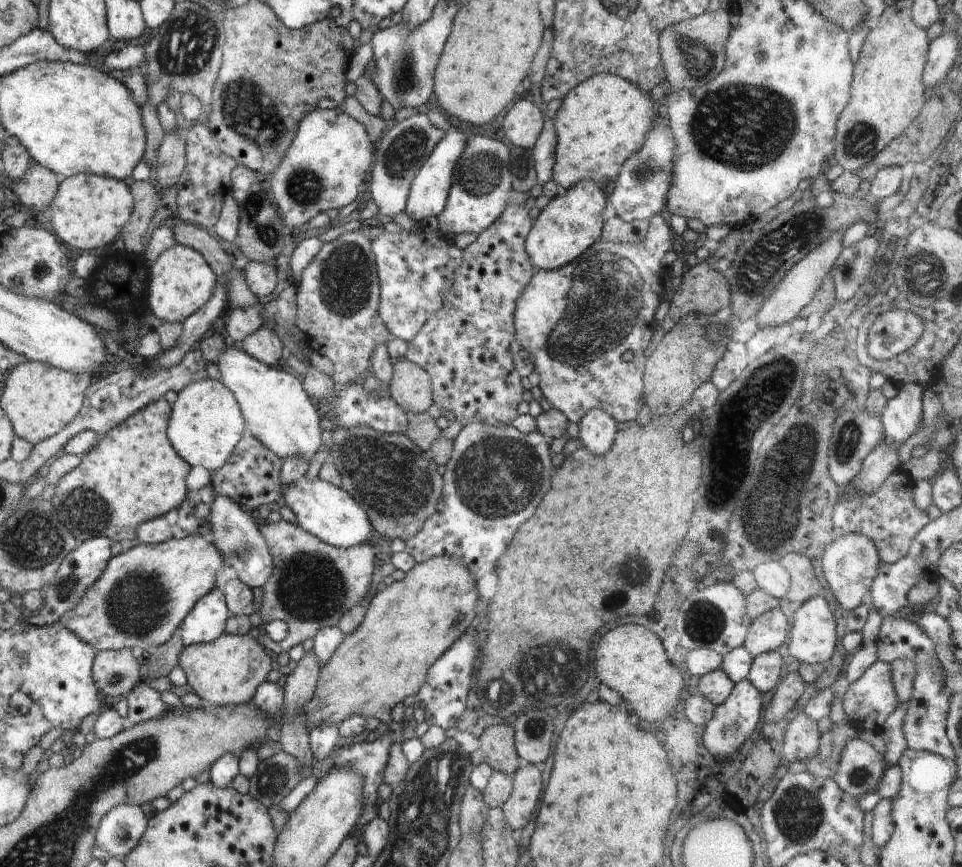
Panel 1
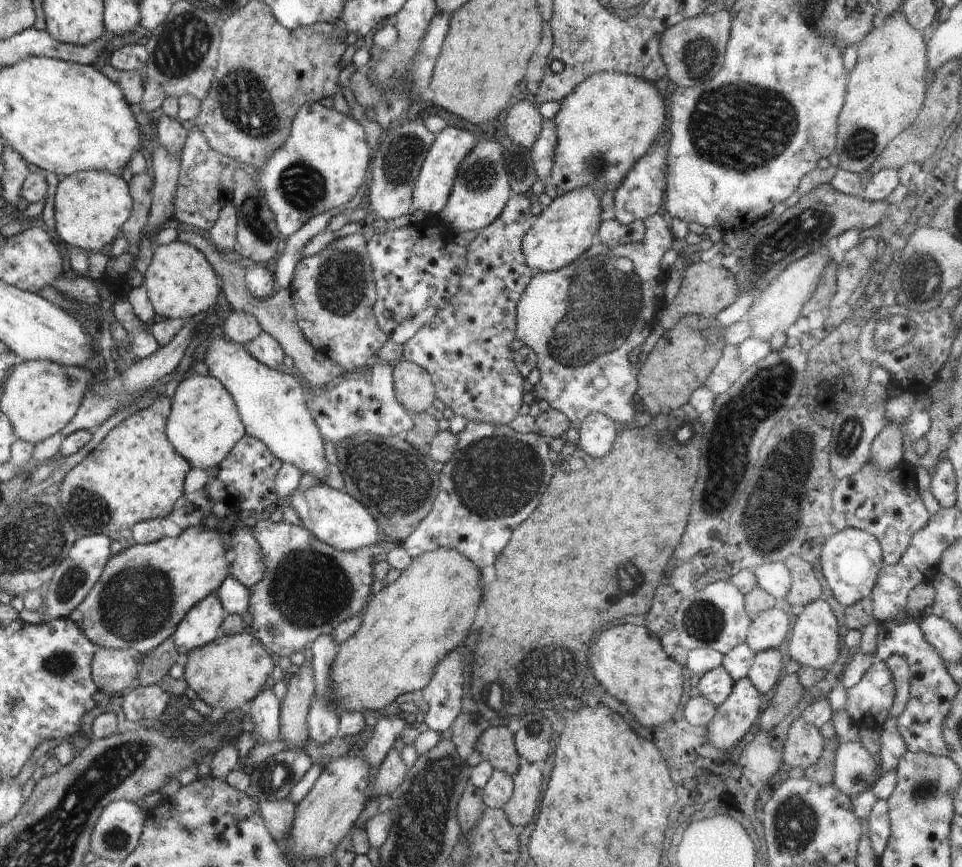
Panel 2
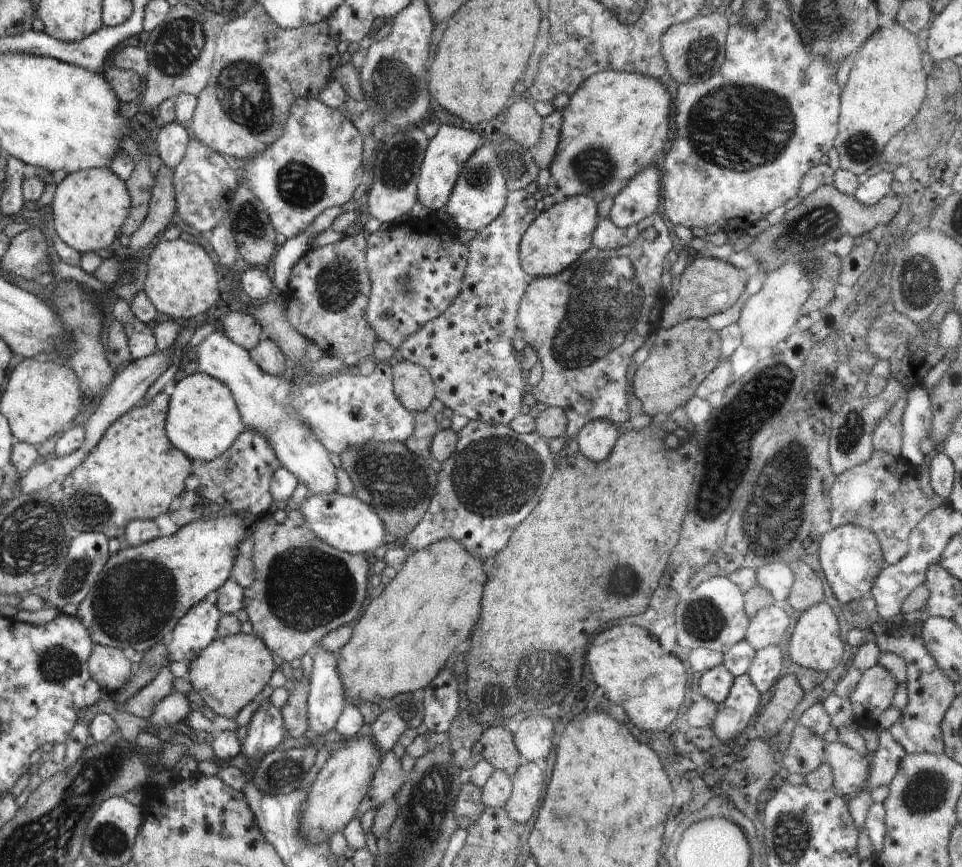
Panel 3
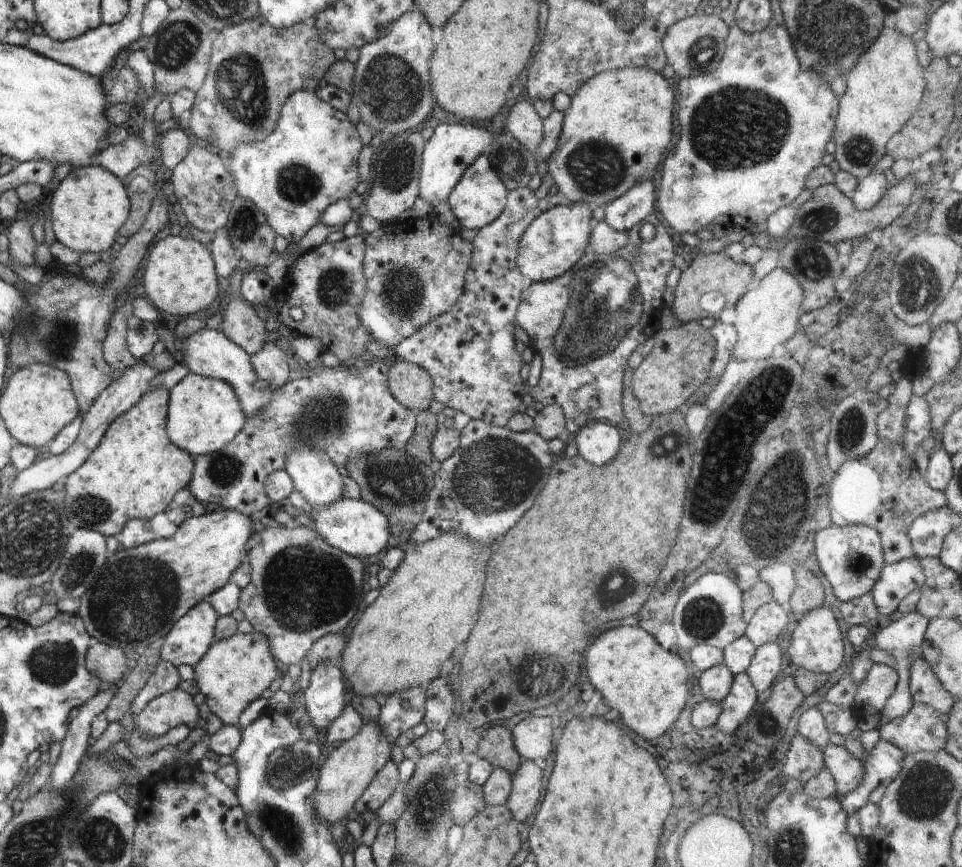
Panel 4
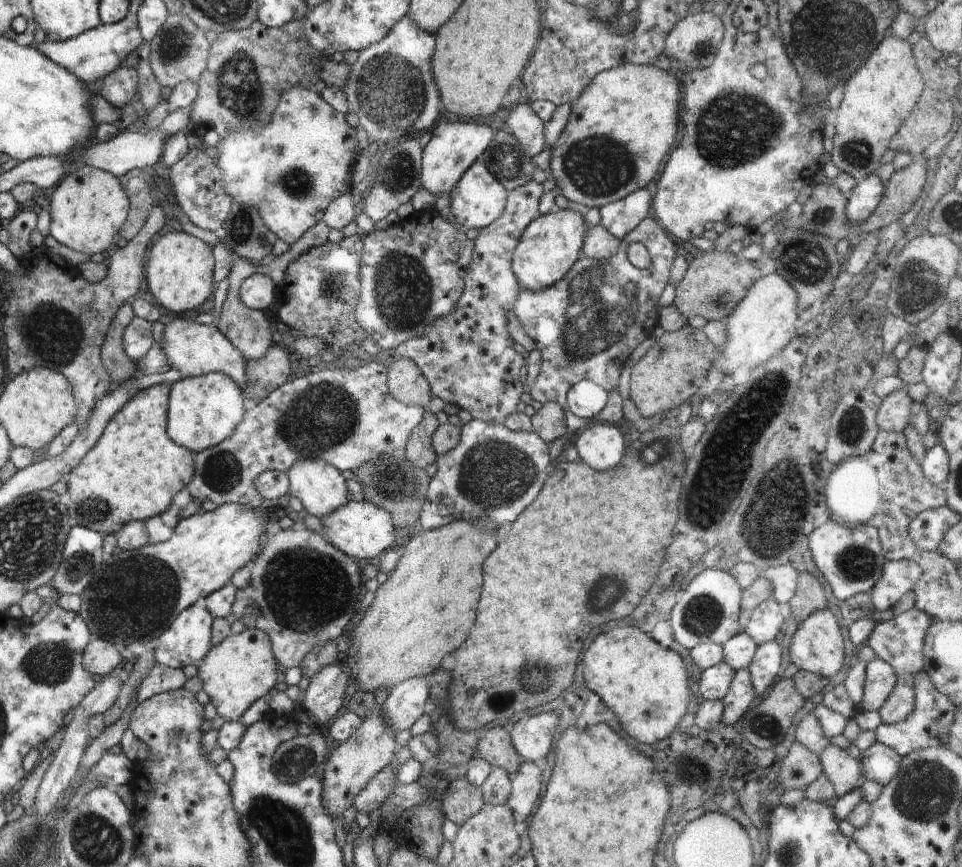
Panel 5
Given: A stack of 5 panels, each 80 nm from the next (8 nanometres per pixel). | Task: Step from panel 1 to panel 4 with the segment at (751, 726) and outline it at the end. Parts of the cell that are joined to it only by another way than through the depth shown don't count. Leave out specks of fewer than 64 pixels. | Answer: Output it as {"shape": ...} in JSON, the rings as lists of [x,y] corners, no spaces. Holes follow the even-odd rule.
{"shape":[[[747,672],[733,675],[730,692],[720,702],[722,712],[720,712],[716,726],[724,734],[732,734],[740,724],[747,722],[748,716],[754,712],[757,698],[758,691]]]}

